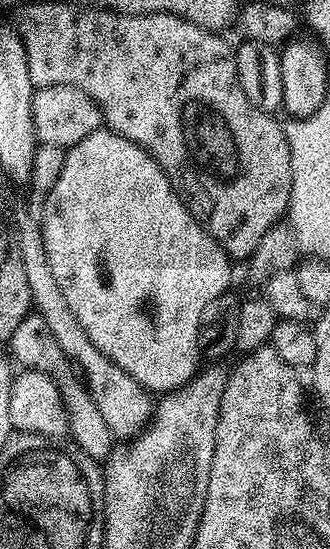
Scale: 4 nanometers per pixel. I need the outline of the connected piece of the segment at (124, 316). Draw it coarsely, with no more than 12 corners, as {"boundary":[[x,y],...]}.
{"boundary":[[109,129],[40,214],[76,321],[151,393],[200,367],[232,260]]}

